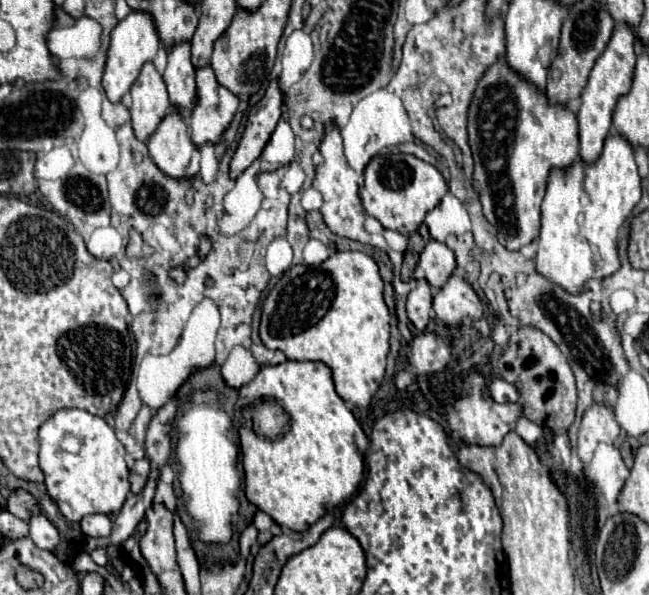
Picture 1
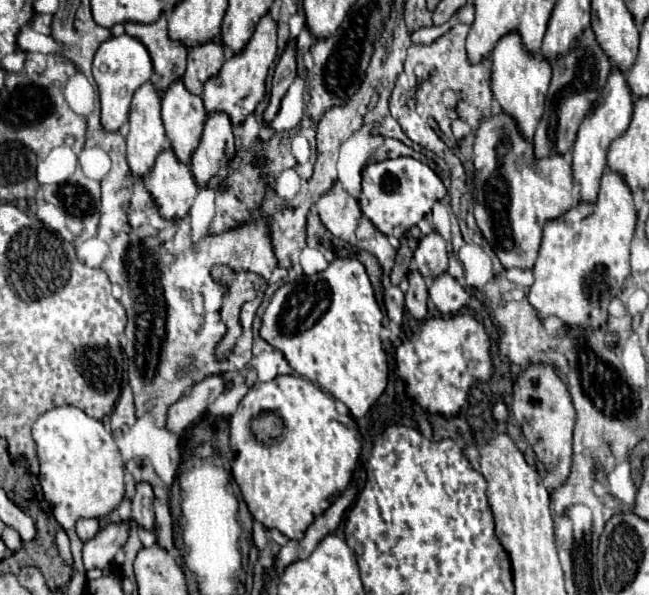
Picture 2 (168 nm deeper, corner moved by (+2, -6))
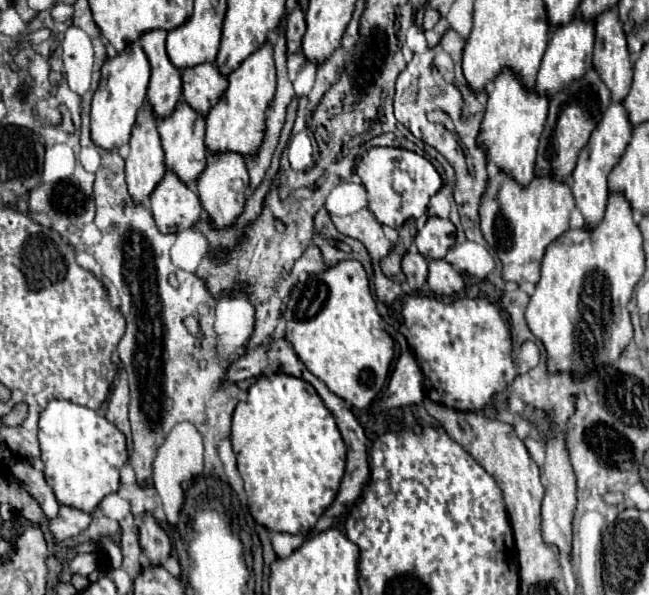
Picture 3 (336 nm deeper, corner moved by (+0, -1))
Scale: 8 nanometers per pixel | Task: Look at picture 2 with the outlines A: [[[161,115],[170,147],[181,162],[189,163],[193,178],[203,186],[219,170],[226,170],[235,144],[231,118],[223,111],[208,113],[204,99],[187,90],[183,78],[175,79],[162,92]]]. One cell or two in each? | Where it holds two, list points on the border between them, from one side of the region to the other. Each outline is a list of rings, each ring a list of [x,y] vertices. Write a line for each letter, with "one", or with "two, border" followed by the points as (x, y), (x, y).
A: two, border (208, 113), (204, 119), (198, 143), (191, 153), (189, 162)

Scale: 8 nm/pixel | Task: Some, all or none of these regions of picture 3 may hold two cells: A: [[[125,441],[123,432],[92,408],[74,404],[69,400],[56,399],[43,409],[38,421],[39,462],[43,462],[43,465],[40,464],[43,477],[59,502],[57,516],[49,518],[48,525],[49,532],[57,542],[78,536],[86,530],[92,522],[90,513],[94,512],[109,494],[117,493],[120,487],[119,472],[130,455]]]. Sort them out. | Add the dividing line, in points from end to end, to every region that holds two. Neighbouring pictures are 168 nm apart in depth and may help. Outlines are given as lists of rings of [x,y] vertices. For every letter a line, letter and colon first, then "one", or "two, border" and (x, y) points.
A: two, border (59, 505), (61, 503), (70, 505), (89, 513)

